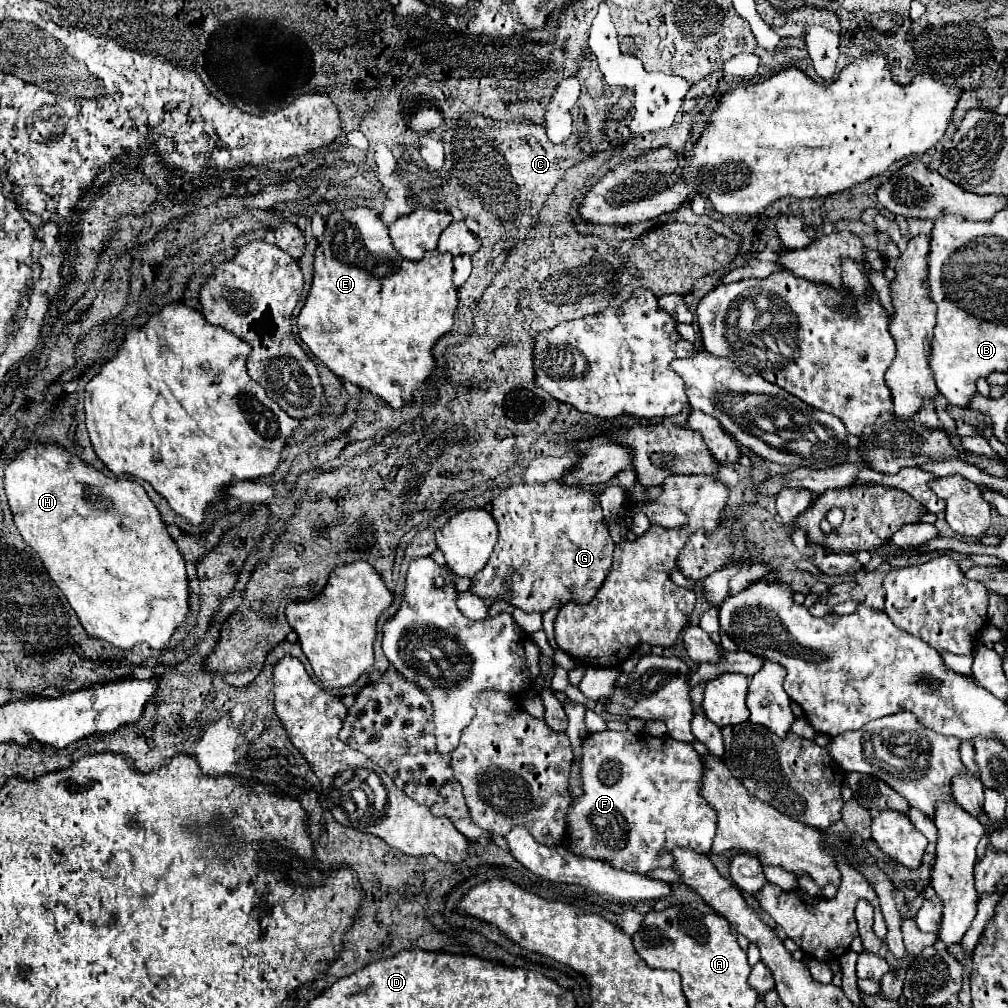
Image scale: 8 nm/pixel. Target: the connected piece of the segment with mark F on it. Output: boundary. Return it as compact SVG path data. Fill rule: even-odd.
M594 732L590 734L584 742L582 742L582 758L580 758L580 782L582 782L582 796L576 796L570 800L570 808L566 812L566 838L564 838L564 846L576 854L576 856L584 856L584 858L594 858L600 862L606 862L608 866L614 866L618 870L626 870L626 872L638 872L638 874L650 874L656 868L674 868L674 856L672 850L674 848L690 848L698 854L708 854L712 840L714 840L714 832L716 832L716 822L718 822L718 814L714 812L714 808L702 798L700 790L702 790L702 758L700 754L694 750L692 744L688 742L678 742L674 738L670 738L670 734L664 734L660 738L650 736L646 732L640 734L632 734L632 732Z

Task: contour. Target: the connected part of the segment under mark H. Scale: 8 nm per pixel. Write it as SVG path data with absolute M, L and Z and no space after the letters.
M28 442L26 450L22 450L8 466L6 466L6 476L4 476L4 488L6 488L6 496L8 496L8 504L16 522L16 528L20 532L20 536L24 538L24 542L40 556L46 572L50 574L50 578L54 580L54 584L64 592L64 596L68 598L68 604L74 608L76 616L80 618L80 624L84 626L86 634L98 640L106 640L112 646L120 648L120 650L132 650L136 644L146 642L150 648L156 650L164 650L168 648L168 642L172 640L172 634L178 630L180 624L186 622L188 614L190 614L190 602L188 602L188 578L186 578L186 560L182 556L182 552L178 550L176 542L172 540L172 536L168 534L168 526L162 520L158 508L152 504L152 500L148 498L146 490L128 478L110 478L104 472L96 470L96 468L88 468L88 464L84 464L80 458L70 456L62 446L58 444L36 444L36 442Z

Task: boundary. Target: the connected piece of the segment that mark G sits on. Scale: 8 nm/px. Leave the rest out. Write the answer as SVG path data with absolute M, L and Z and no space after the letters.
M562 482L542 484L512 484L494 498L492 516L498 524L498 542L488 564L472 580L470 592L482 598L502 598L524 612L544 614L552 606L574 602L590 602L602 586L610 566L614 542L602 524L604 514L600 506L600 492Z

